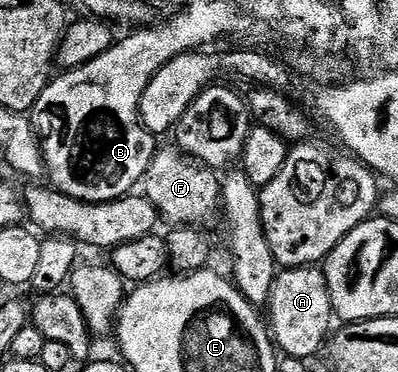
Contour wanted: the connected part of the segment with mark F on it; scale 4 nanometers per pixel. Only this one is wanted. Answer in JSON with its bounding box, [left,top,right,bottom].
[141,146,222,227]

